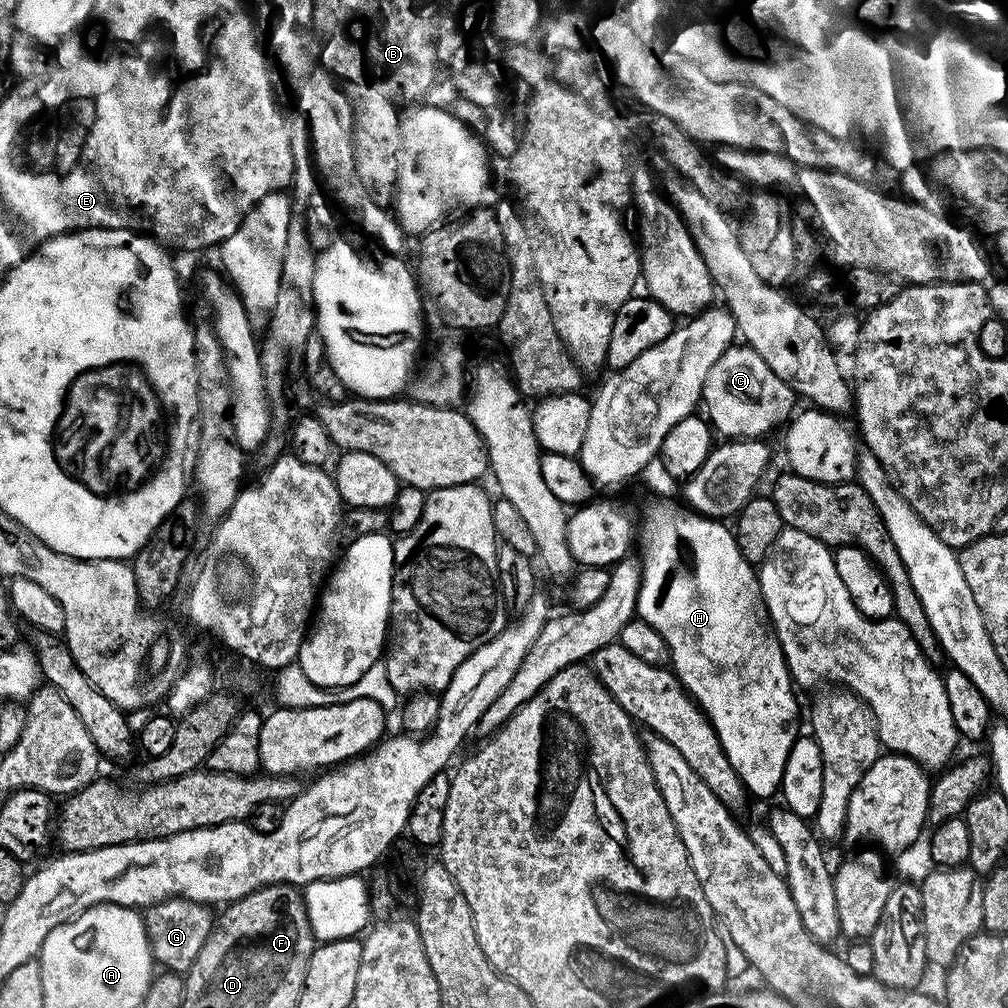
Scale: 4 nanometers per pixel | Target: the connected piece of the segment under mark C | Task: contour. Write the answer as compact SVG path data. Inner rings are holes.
M729 346L725 348L724 352L714 362L714 366L710 366L704 382L702 408L708 411L706 416L710 421L711 427L719 435L720 432L724 435L721 437L748 438L744 436L764 436L787 414L790 389L783 380L780 380L768 369L766 362L752 348L747 346L736 347Z

